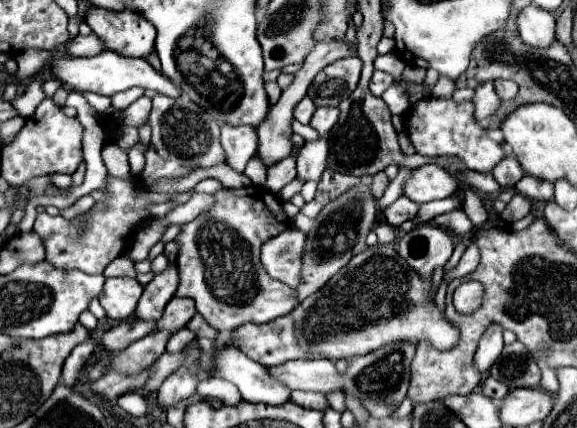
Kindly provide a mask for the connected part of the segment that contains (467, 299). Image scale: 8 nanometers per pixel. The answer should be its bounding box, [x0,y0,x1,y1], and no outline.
[453,280,484,314]

